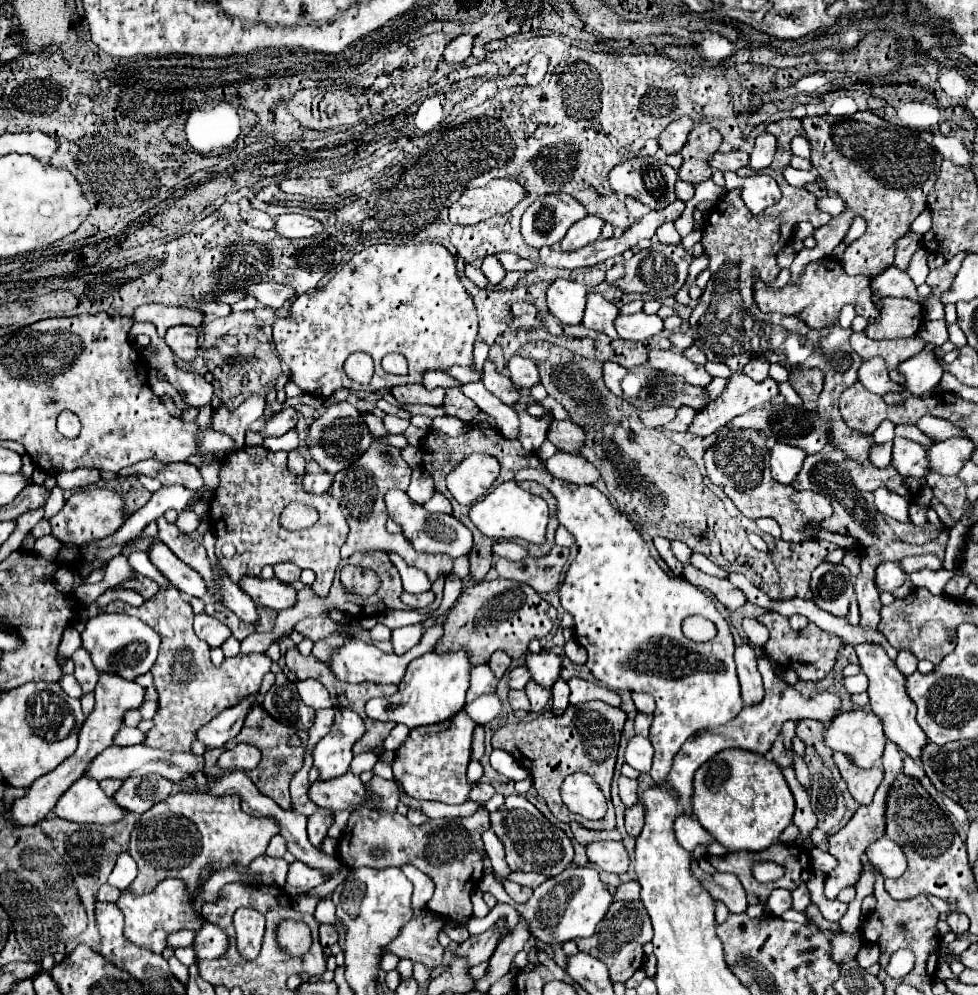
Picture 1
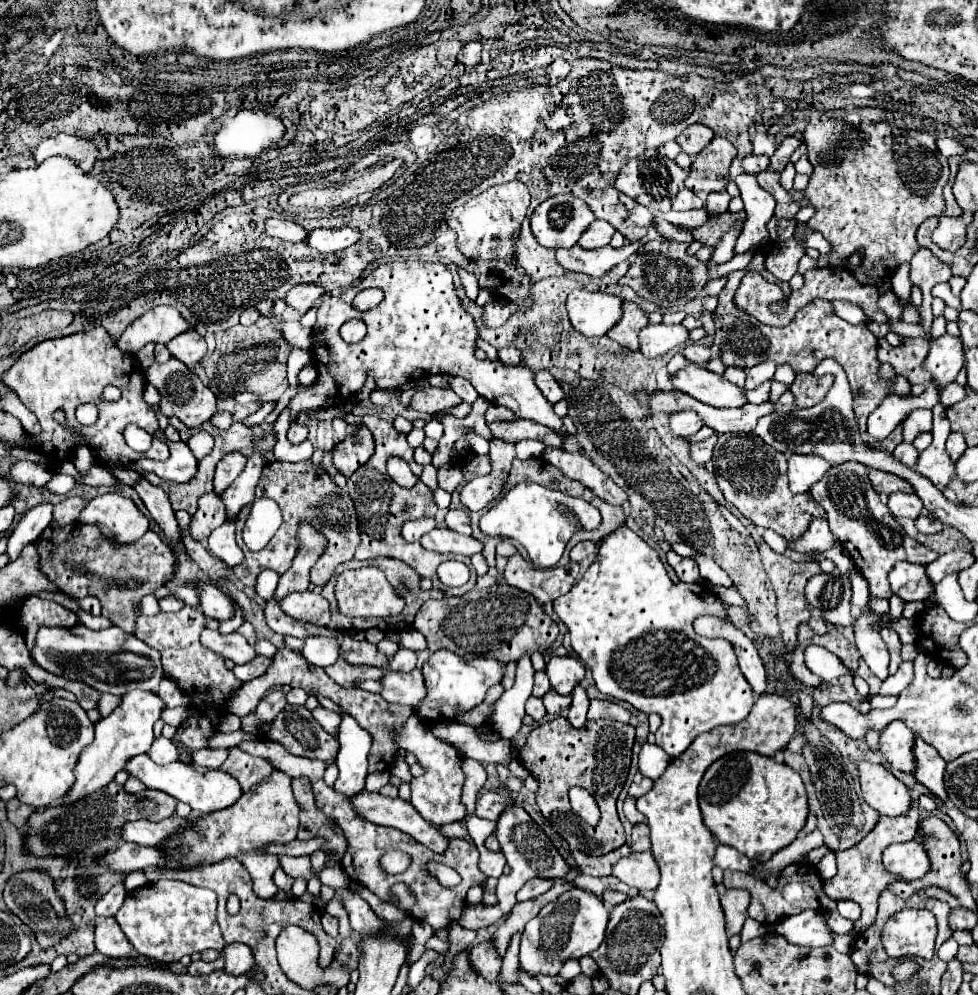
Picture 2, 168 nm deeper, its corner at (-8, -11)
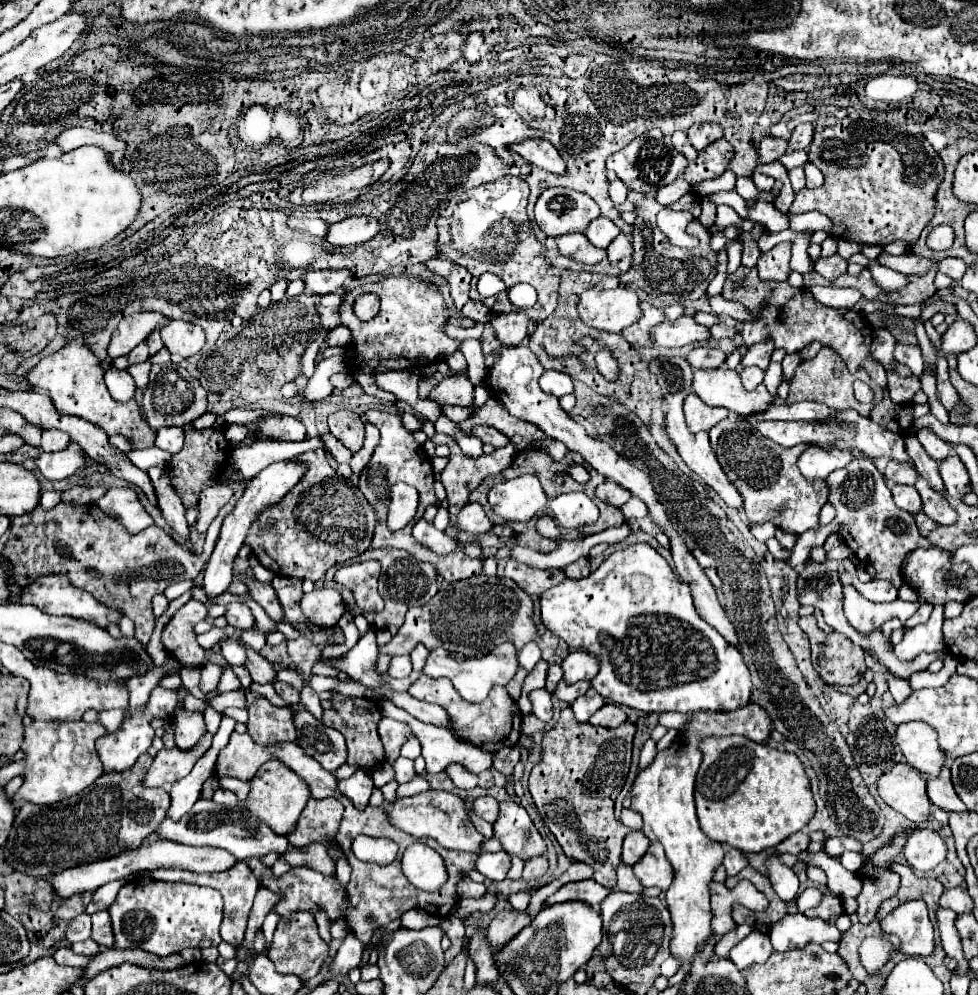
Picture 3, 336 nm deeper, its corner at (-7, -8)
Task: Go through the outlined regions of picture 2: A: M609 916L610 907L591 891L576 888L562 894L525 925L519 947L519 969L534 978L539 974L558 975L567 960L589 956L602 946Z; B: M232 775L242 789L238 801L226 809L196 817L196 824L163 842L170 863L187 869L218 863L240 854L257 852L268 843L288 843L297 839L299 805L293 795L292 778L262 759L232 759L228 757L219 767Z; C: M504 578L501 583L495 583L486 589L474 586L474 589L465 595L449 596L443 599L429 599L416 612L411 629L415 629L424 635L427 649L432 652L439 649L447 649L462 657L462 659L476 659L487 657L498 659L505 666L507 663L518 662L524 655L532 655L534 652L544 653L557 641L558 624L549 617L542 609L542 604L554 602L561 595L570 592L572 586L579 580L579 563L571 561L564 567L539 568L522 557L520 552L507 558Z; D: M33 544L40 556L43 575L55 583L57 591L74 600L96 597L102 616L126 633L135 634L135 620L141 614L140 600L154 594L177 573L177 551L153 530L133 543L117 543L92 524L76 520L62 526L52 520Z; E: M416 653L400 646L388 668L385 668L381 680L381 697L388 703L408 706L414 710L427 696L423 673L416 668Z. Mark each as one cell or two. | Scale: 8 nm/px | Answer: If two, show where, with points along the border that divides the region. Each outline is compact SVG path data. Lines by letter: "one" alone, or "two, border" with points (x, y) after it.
A: one
B: two, border (275, 770), (258, 781), (242, 793)
C: two, border (502, 581), (528, 592), (541, 605)
D: one
E: two, border (388, 668), (397, 672), (408, 672), (415, 668)

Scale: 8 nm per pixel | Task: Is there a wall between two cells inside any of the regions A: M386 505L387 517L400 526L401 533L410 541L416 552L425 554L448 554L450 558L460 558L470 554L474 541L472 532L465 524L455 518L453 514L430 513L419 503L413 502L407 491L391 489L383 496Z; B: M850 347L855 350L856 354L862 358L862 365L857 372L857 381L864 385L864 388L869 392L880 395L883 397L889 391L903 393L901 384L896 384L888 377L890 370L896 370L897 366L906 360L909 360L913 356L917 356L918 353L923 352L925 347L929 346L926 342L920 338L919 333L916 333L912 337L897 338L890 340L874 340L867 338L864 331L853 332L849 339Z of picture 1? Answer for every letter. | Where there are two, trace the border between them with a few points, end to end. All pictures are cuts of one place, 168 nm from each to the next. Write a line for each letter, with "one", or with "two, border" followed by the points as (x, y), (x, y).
A: one
B: two, border (863, 361), (879, 358), (889, 370)

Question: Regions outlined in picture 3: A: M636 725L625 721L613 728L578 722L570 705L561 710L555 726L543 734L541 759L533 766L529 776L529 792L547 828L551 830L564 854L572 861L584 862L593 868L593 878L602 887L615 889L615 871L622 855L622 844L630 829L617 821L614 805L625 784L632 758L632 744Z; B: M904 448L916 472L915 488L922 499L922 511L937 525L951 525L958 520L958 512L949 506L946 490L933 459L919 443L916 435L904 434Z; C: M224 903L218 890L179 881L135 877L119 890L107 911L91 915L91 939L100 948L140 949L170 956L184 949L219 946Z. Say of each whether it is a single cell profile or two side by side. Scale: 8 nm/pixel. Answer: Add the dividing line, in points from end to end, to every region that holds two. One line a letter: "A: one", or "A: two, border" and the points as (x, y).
A: one
B: two, border (918, 475), (920, 474), (933, 488), (944, 494)
C: two, border (108, 910), (112, 928), (115, 946)

